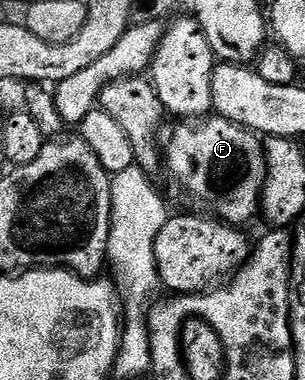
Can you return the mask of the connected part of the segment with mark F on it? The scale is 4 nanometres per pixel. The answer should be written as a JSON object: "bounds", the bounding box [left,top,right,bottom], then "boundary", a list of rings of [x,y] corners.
{"bounds":[166,116,268,228],"boundary":[[[209,116],[195,124],[180,124],[172,134],[172,139],[166,142],[166,170],[172,173],[172,178],[197,202],[205,206],[211,217],[237,228],[243,227],[252,217],[262,210],[264,197],[264,181],[268,178],[268,165],[264,159],[264,142],[261,135],[245,126],[234,124],[219,116]]]}

